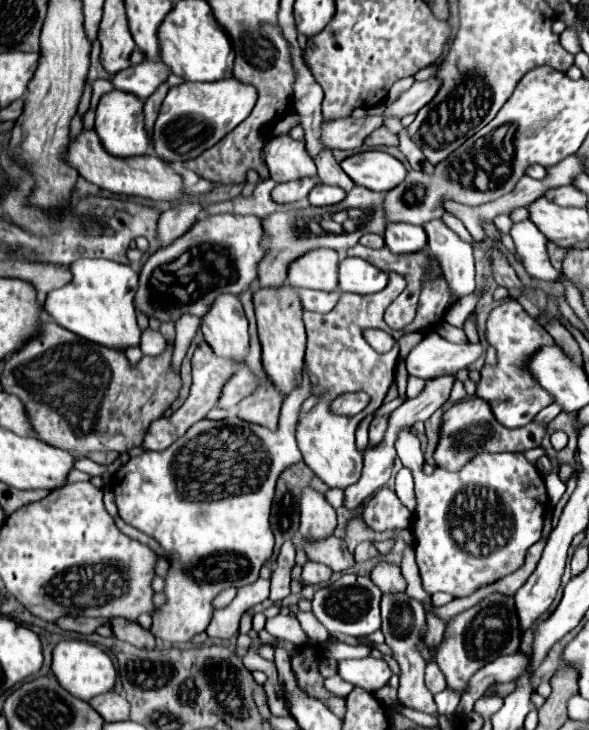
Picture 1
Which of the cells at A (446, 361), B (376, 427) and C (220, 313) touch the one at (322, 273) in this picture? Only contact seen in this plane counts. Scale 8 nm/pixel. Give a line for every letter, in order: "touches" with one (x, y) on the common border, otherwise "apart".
A: apart
B: apart
C: apart

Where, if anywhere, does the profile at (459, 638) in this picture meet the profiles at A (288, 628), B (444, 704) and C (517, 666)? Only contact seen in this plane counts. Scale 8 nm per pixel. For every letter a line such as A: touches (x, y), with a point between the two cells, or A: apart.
A: apart
B: touches (453, 690)
C: touches (486, 665)

